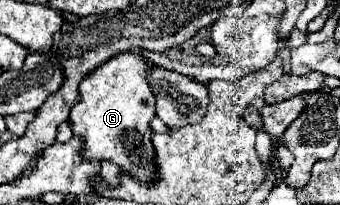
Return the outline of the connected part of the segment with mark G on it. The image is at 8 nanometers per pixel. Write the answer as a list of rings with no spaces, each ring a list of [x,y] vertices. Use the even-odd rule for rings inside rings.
[[[119,53],[79,83],[79,101],[69,111],[69,127],[81,139],[85,161],[111,161],[139,183],[157,179],[155,147],[151,143],[151,119],[155,99],[145,81],[147,61],[137,53]]]

